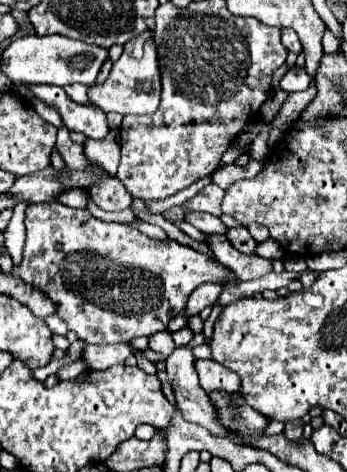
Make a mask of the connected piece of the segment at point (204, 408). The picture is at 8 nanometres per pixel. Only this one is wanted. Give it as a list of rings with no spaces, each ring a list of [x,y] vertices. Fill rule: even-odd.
[[[197,333],[197,335],[191,339],[189,345],[177,347],[177,349],[167,357],[167,361],[165,361],[165,363],[167,363],[167,375],[169,375],[169,381],[171,381],[173,391],[175,391],[175,397],[177,397],[177,407],[181,407],[181,413],[183,413],[183,417],[185,417],[187,421],[205,427],[211,435],[229,439],[229,441],[235,443],[235,445],[247,445],[247,439],[245,439],[239,431],[231,431],[229,427],[223,427],[223,425],[221,425],[219,415],[217,415],[217,411],[215,411],[215,405],[213,405],[211,397],[201,389],[199,381],[195,379],[195,373],[197,373],[197,371],[195,371],[195,367],[193,367],[195,357],[191,355],[191,349],[193,349],[195,345],[201,345],[201,343],[205,343],[205,335],[203,335],[203,333]]]

